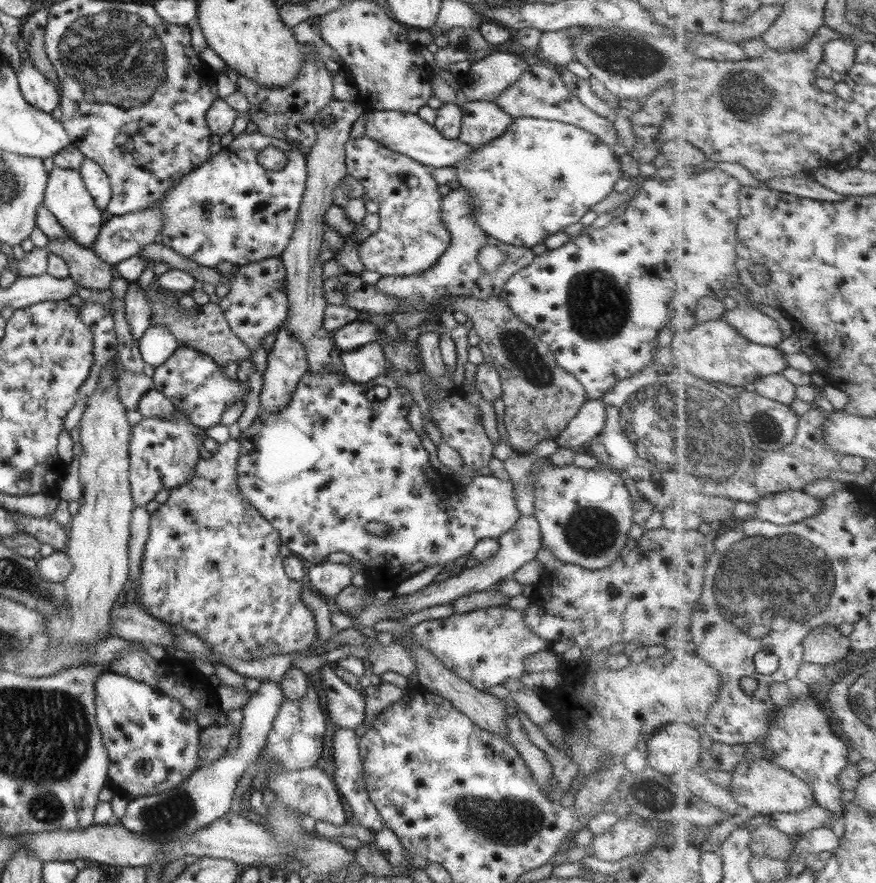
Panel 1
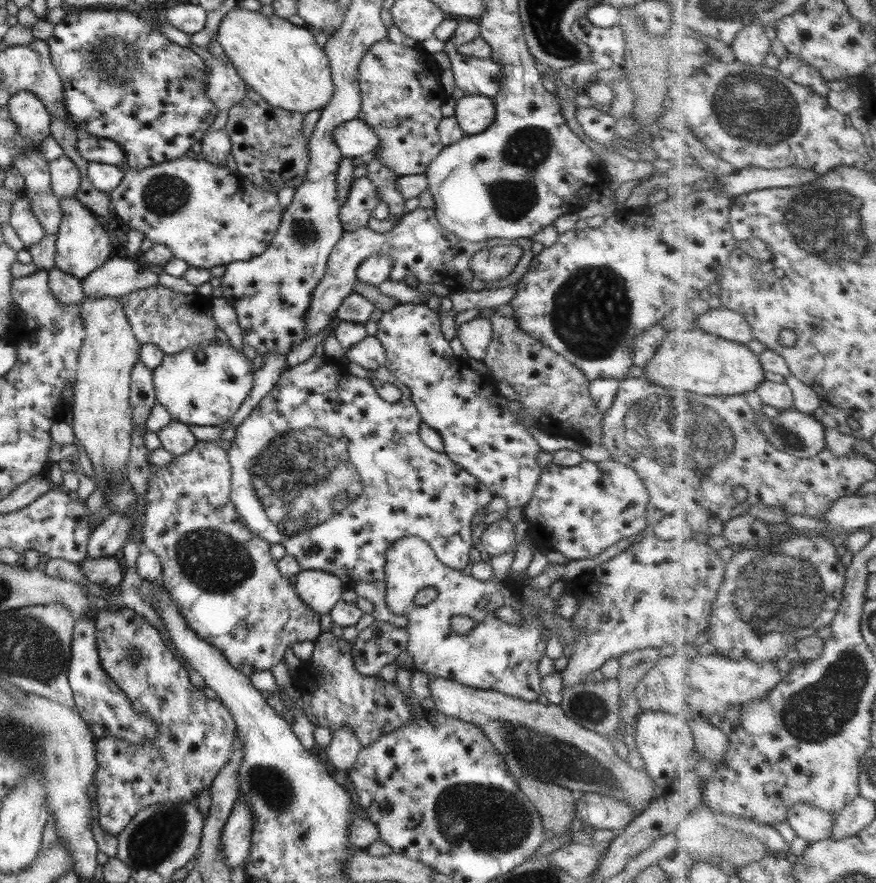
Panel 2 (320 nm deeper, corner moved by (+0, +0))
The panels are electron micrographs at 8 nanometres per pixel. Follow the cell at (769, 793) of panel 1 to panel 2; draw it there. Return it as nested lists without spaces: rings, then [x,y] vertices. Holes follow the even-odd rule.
[[[797,803],[789,807],[788,824],[796,836],[803,838],[808,844],[832,838],[835,826],[831,813],[819,806],[809,803]]]

